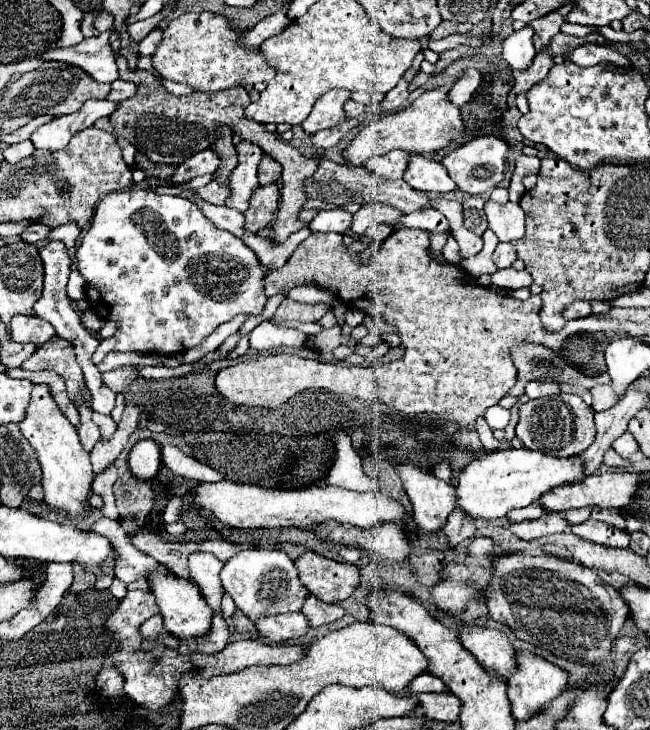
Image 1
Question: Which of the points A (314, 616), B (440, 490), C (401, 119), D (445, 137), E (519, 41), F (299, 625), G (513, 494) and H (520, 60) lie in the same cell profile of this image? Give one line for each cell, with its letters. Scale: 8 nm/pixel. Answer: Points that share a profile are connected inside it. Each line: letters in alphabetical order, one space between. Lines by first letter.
A
B
C D
E H
F
G

